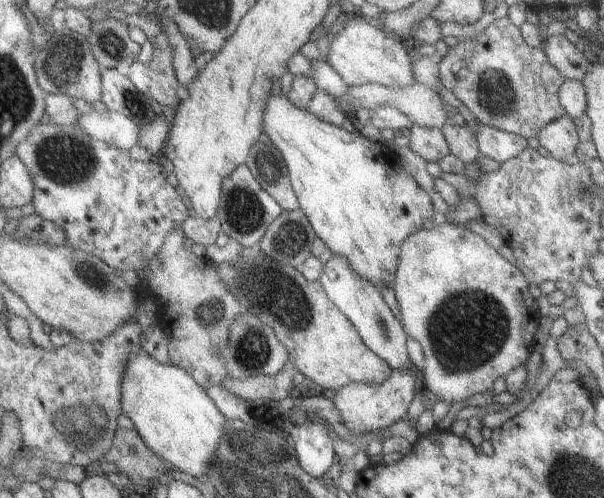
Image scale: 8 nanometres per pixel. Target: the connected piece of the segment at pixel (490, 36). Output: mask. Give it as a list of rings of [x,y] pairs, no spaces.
[[[508,16],[493,20],[476,40],[461,40],[456,47],[449,47],[438,63],[438,72],[449,96],[455,95],[474,113],[479,123],[498,130],[527,139],[535,138],[545,125],[566,113],[558,100],[558,91],[566,78],[548,62],[542,48],[529,47],[529,44],[525,43],[520,27],[513,24]]]

